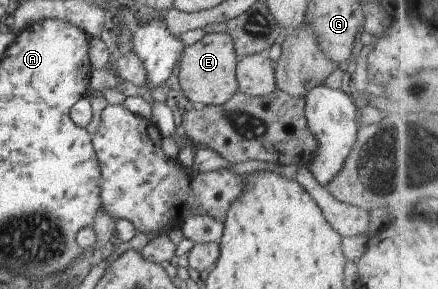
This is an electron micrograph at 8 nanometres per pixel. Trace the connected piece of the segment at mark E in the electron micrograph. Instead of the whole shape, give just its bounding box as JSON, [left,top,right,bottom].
[177,33,237,106]

